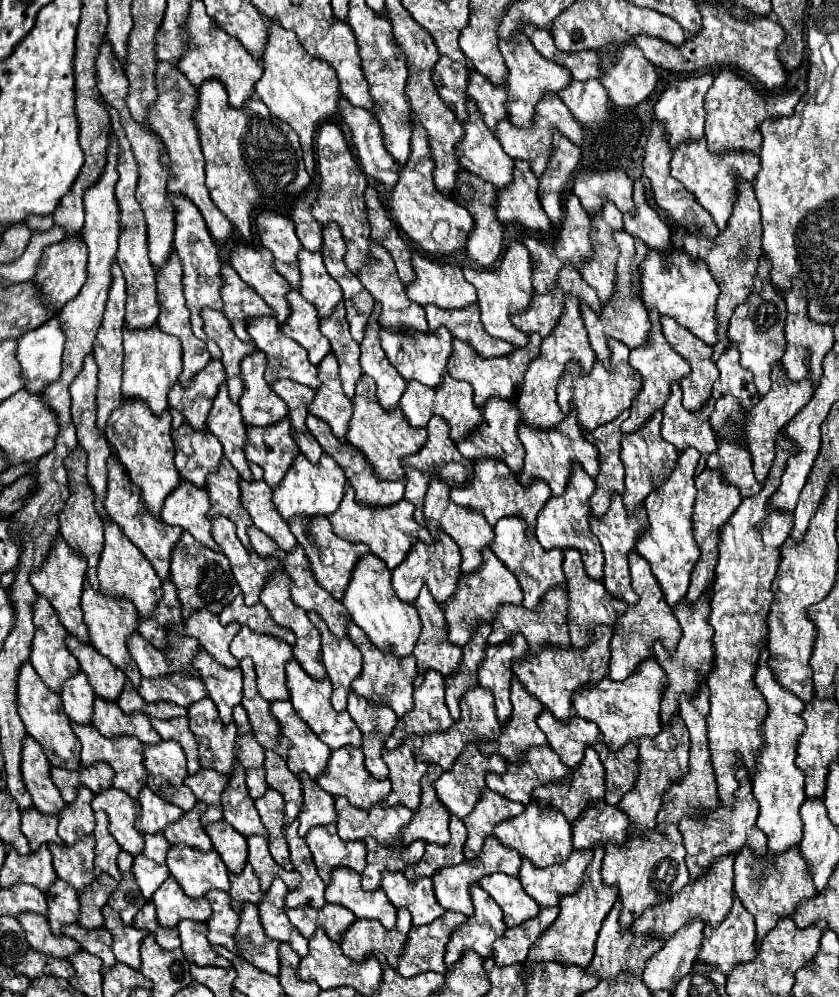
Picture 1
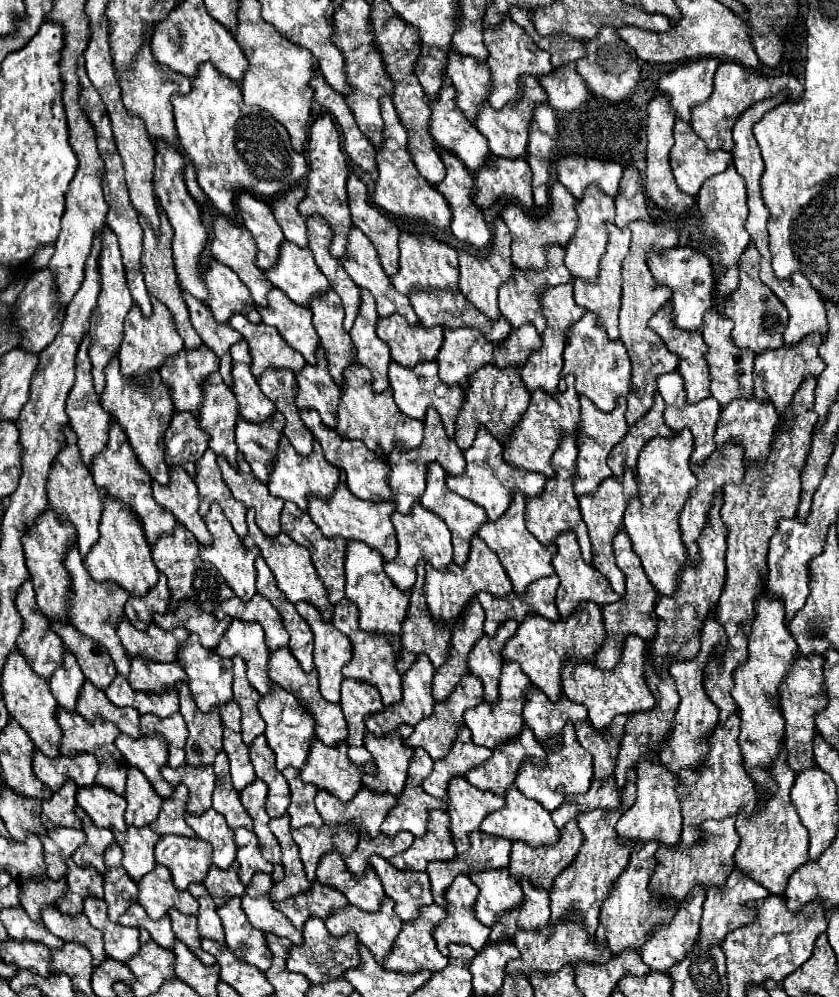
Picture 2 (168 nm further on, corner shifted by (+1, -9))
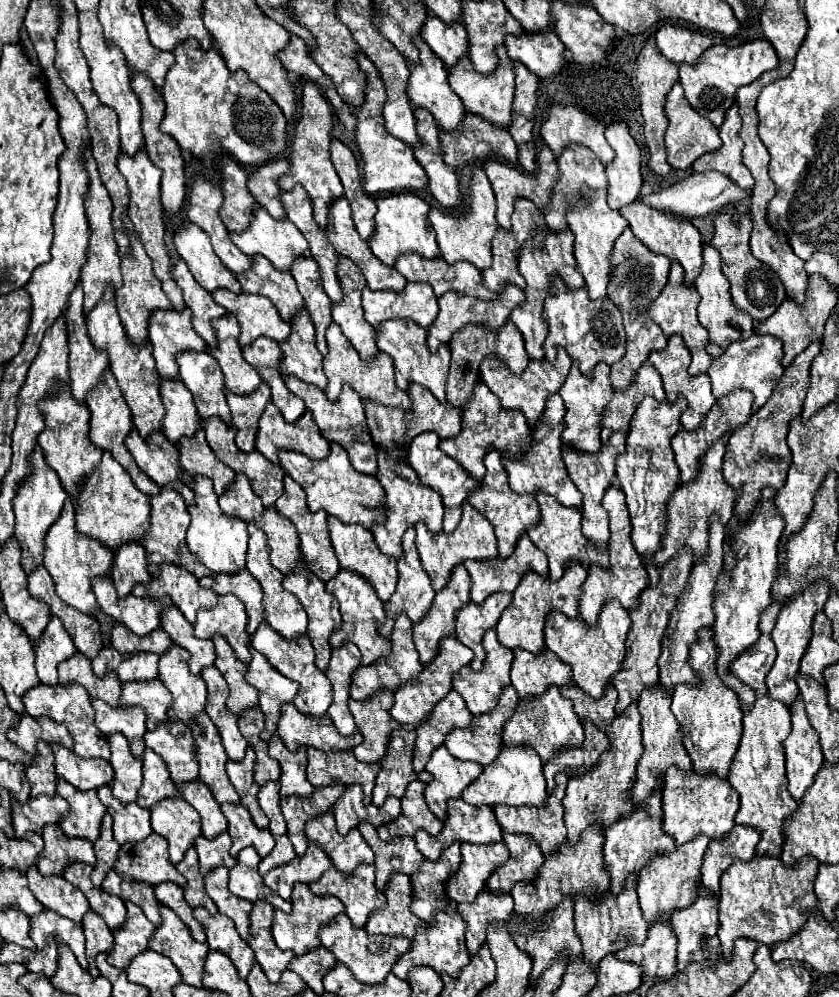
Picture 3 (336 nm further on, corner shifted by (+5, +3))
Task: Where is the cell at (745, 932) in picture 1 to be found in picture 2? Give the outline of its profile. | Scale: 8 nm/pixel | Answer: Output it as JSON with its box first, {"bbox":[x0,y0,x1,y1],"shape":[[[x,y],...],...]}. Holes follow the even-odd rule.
{"bbox":[699,869,769,945],"shape":[[[737,869],[729,875],[727,885],[723,889],[709,889],[707,891],[707,899],[703,903],[703,917],[701,917],[701,933],[699,933],[699,943],[701,945],[721,945],[727,937],[727,933],[749,925],[751,921],[755,921],[757,913],[755,909],[749,909],[745,903],[749,901],[759,901],[759,899],[767,899],[769,891],[763,889],[759,883],[755,883],[753,879],[741,875]]]}

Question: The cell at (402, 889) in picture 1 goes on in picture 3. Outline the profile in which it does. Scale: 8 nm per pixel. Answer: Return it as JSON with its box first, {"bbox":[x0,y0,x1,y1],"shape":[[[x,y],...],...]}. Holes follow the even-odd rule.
{"bbox":[359,821,423,891],"shape":[[[367,821],[359,823],[359,831],[375,853],[375,887],[379,891],[385,889],[393,871],[405,875],[419,871],[423,855],[415,847],[413,837],[395,837],[395,841],[381,841],[375,827],[371,827]]]}

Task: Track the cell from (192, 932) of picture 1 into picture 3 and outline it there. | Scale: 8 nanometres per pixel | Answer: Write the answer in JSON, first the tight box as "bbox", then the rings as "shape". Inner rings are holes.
{"bbox":[153,883,207,943],"shape":[[[163,883],[163,885],[155,885],[153,891],[155,891],[155,897],[163,905],[167,905],[169,909],[173,909],[179,915],[179,919],[191,929],[195,941],[203,943],[207,939],[203,925],[199,925],[199,921],[193,917],[193,909],[187,905],[187,901],[183,897],[183,889],[179,885],[175,885],[175,883]]]}

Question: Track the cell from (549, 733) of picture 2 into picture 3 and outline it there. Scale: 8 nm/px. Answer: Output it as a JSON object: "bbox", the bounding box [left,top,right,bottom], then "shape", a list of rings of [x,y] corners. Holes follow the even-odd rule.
{"bbox":[511,649,571,697],"shape":[[[513,649],[511,665],[511,683],[517,689],[519,697],[531,697],[545,693],[549,685],[567,685],[571,683],[571,669],[565,661],[559,661],[555,653],[543,649],[543,655],[527,653],[523,649]]]}

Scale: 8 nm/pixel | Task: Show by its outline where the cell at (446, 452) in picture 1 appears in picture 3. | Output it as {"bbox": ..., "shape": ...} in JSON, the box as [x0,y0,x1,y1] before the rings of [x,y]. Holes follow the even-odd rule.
{"bbox":[363,385,461,457],"shape":[[[409,385],[407,395],[411,397],[411,411],[403,411],[399,407],[387,407],[379,405],[377,401],[363,401],[365,413],[367,413],[367,425],[371,429],[373,439],[389,449],[391,457],[405,457],[405,443],[411,441],[411,437],[425,433],[425,431],[435,431],[441,439],[455,437],[461,431],[461,411],[457,407],[451,407],[447,401],[441,403],[431,391],[427,391],[423,385]]]}

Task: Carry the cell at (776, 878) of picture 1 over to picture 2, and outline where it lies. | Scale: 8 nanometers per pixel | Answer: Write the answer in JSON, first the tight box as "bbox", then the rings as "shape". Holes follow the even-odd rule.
{"bbox":[735,751,809,895],"shape":[[[787,751],[779,755],[779,761],[771,767],[771,773],[775,775],[775,781],[779,783],[779,791],[775,797],[769,799],[767,809],[759,811],[755,809],[753,817],[749,819],[745,813],[739,813],[737,817],[737,833],[741,837],[741,843],[735,851],[735,865],[739,867],[739,873],[747,873],[753,881],[759,881],[771,895],[785,895],[785,887],[789,877],[803,867],[809,861],[807,849],[809,849],[809,833],[803,827],[795,805],[791,803],[791,787],[795,783],[795,773],[785,763]]]}

